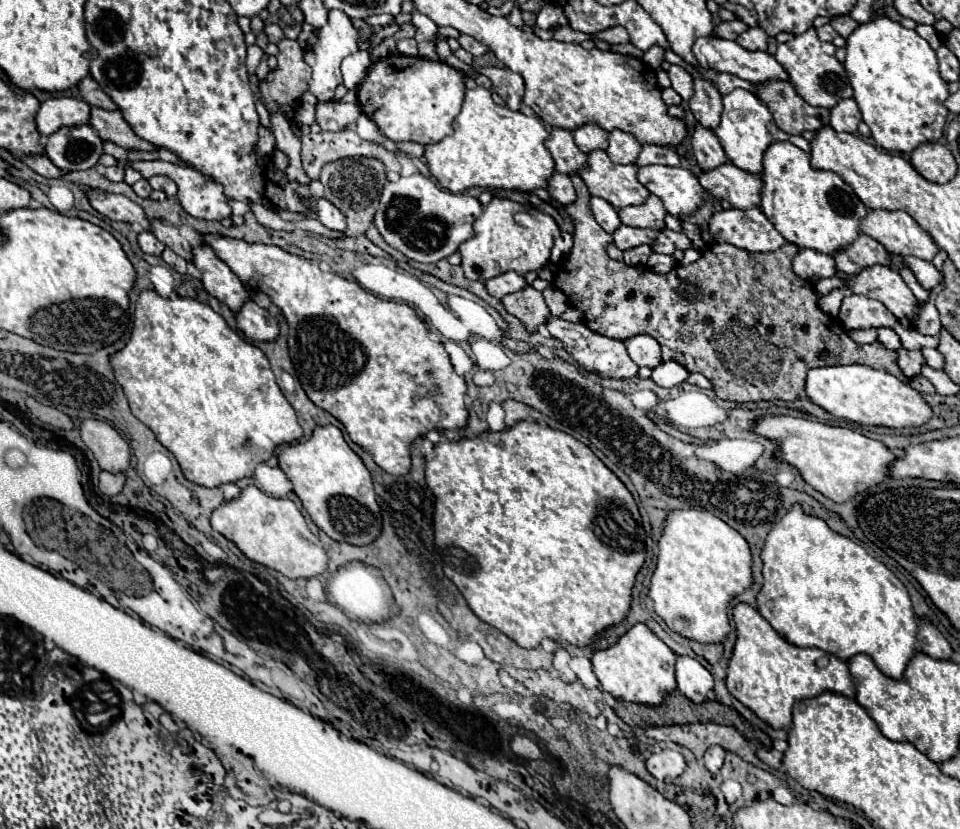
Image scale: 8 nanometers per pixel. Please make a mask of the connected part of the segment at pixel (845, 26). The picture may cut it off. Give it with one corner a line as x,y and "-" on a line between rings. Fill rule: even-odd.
836,16
836,18
832,18
830,24
842,38
848,38
852,34
852,30
858,26
850,16

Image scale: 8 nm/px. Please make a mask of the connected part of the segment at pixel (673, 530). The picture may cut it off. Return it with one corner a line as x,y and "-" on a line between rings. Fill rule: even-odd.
670,510
664,526
662,536
658,540
658,562
656,570
650,580
648,598
654,604
656,614
666,622
666,626
686,638
696,642
720,642
730,632
730,622
726,616
728,602
732,596
740,594
744,588
752,584
752,568
750,568
750,548
746,540
724,520
712,516
704,510

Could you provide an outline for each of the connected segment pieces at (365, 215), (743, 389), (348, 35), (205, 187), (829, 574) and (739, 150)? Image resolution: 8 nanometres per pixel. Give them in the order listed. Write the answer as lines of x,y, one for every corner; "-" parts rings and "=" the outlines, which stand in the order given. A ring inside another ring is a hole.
366,156
336,160
332,164
324,164
322,174
320,174
320,182
324,186
324,198
330,200
336,208
340,208
344,212
344,216
348,218
346,236
364,234
366,228
374,220
376,208
380,204
380,192
386,184
384,164
376,158
366,158
=
570,174
570,180
574,184
574,190
576,190
576,200
568,206
564,206
564,212
572,218
576,230
574,230
574,246
568,254
568,258
556,268
556,276
552,280
552,284
562,290
570,304
578,310
584,312
584,320
588,322
586,326
592,330
592,332
598,332
602,336
608,336
608,338
614,338
614,340
626,340
630,336
636,336
636,334
648,334
652,336
654,340
658,340
660,348
662,348
662,360
674,360
682,366
686,366
688,372
700,372
704,374
712,384
714,384
714,392
718,398
722,400
734,400
734,402
762,402
762,400
786,400
786,402
792,402
792,400
798,400
804,396
804,384
806,384
806,374
810,368
818,368
818,366
836,366
836,364
866,364
870,368
878,368
878,370
886,370
894,376
898,376
900,380
906,380
906,376
900,372
900,368
896,366
896,352
892,350
886,350
882,348
880,342
874,342
874,344
856,344
848,332
842,328
842,324
838,320
832,320
828,314
824,314
820,308
818,308
818,294
812,290
812,286
798,278
792,270
792,256
798,252
798,246
796,244
784,244
782,248
774,250
774,252
764,252
764,254
754,254
754,252
748,252
748,250
742,250
742,248
736,248
732,244
722,242
722,244
712,244
710,248
704,250
702,258
698,262
692,262
688,266
682,266
682,268
672,268
672,272
660,276
656,272
652,272
650,268
632,268
632,266
626,266
624,262
618,262
618,260
610,260
606,256
606,246
608,242
612,240
608,236
608,232
604,232
603,228
600,228
600,224
594,220
592,212
590,212
590,192
588,188
584,186
582,178
578,174
=
332,10
328,14
328,22
318,30
318,42
304,50
304,62
312,68
312,80
308,86
308,92
314,94
320,102
322,100
334,100
334,90
342,84
342,74
340,74
340,64
346,56
356,54
358,48
358,30
354,28
352,20
344,16
340,10
=
154,160
154,162
128,162
128,164
122,164
122,166
132,166
132,168
140,170
144,178
150,178
154,174
164,174
164,176
172,178
176,182
176,186
178,186
178,194
176,194
178,202
194,218
200,218
200,220
222,220
222,218
230,216
230,204
228,204
228,200
222,194
222,186
212,182
210,178
202,176
200,172
196,172
190,166
162,162
162,160
=
794,504
786,516
772,526
762,548
762,588
756,596
760,614
790,644
820,648
848,660
854,654
868,654
876,666
890,678
902,678
908,660
916,652
918,620
912,610
904,584
862,546
848,536
832,532
824,520
808,516
800,504
=
736,88
730,94
722,96
724,102
724,110
722,110
722,122
718,128
714,128
714,134
718,136
728,160
732,164
736,164
738,168
750,172
750,174
762,174
762,156
766,152
766,148
774,142
774,140
790,140
792,144
796,144
798,148
810,152
812,146
806,138
802,136
790,136
786,132
782,132
776,124
772,114
768,112
768,108
748,90

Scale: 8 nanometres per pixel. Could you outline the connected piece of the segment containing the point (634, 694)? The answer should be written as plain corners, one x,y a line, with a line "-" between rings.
634,624
612,646
596,650
592,656
592,668
602,690
610,692
614,698
650,706
660,704
664,694
676,688
674,664
676,654
646,624

